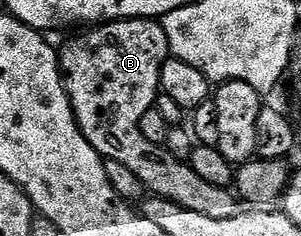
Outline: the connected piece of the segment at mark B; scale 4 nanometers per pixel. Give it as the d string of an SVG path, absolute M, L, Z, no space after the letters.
M121 18L117 22L105 22L84 29L80 38L67 42L58 51L59 73L63 78L63 88L71 103L71 111L75 114L75 123L83 133L85 140L98 152L100 159L112 158L119 166L124 166L141 185L148 195L164 198L166 202L180 206L189 212L195 212L209 218L226 218L227 190L222 186L214 186L195 175L190 165L172 160L156 143L145 140L133 128L133 116L138 116L144 110L154 107L155 97L160 93L159 46L163 42L163 32L160 23L146 18Z

